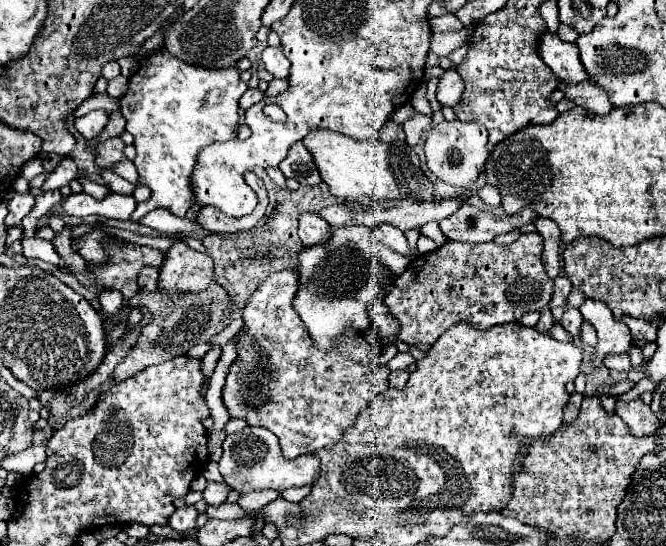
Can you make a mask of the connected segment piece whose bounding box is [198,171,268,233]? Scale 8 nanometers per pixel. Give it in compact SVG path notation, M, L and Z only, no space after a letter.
M246 171L244 177L248 177L248 185L254 189L254 193L258 195L258 205L256 209L246 215L246 217L228 217L224 215L220 209L216 207L202 207L200 213L198 213L198 223L204 227L204 229L212 229L212 231L242 231L242 229L252 229L266 213L266 207L268 207L268 193L266 193L266 187L262 183L262 179L258 179L252 171Z

